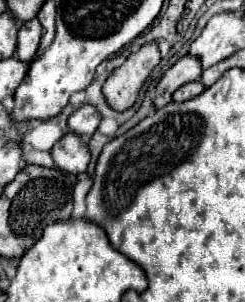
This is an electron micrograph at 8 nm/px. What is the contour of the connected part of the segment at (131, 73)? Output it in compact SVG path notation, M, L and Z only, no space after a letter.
M155 42L145 44L137 52L129 54L123 66L115 68L103 84L103 96L107 104L111 104L111 108L117 112L129 110L135 104L145 78L159 64L159 60L161 54Z

